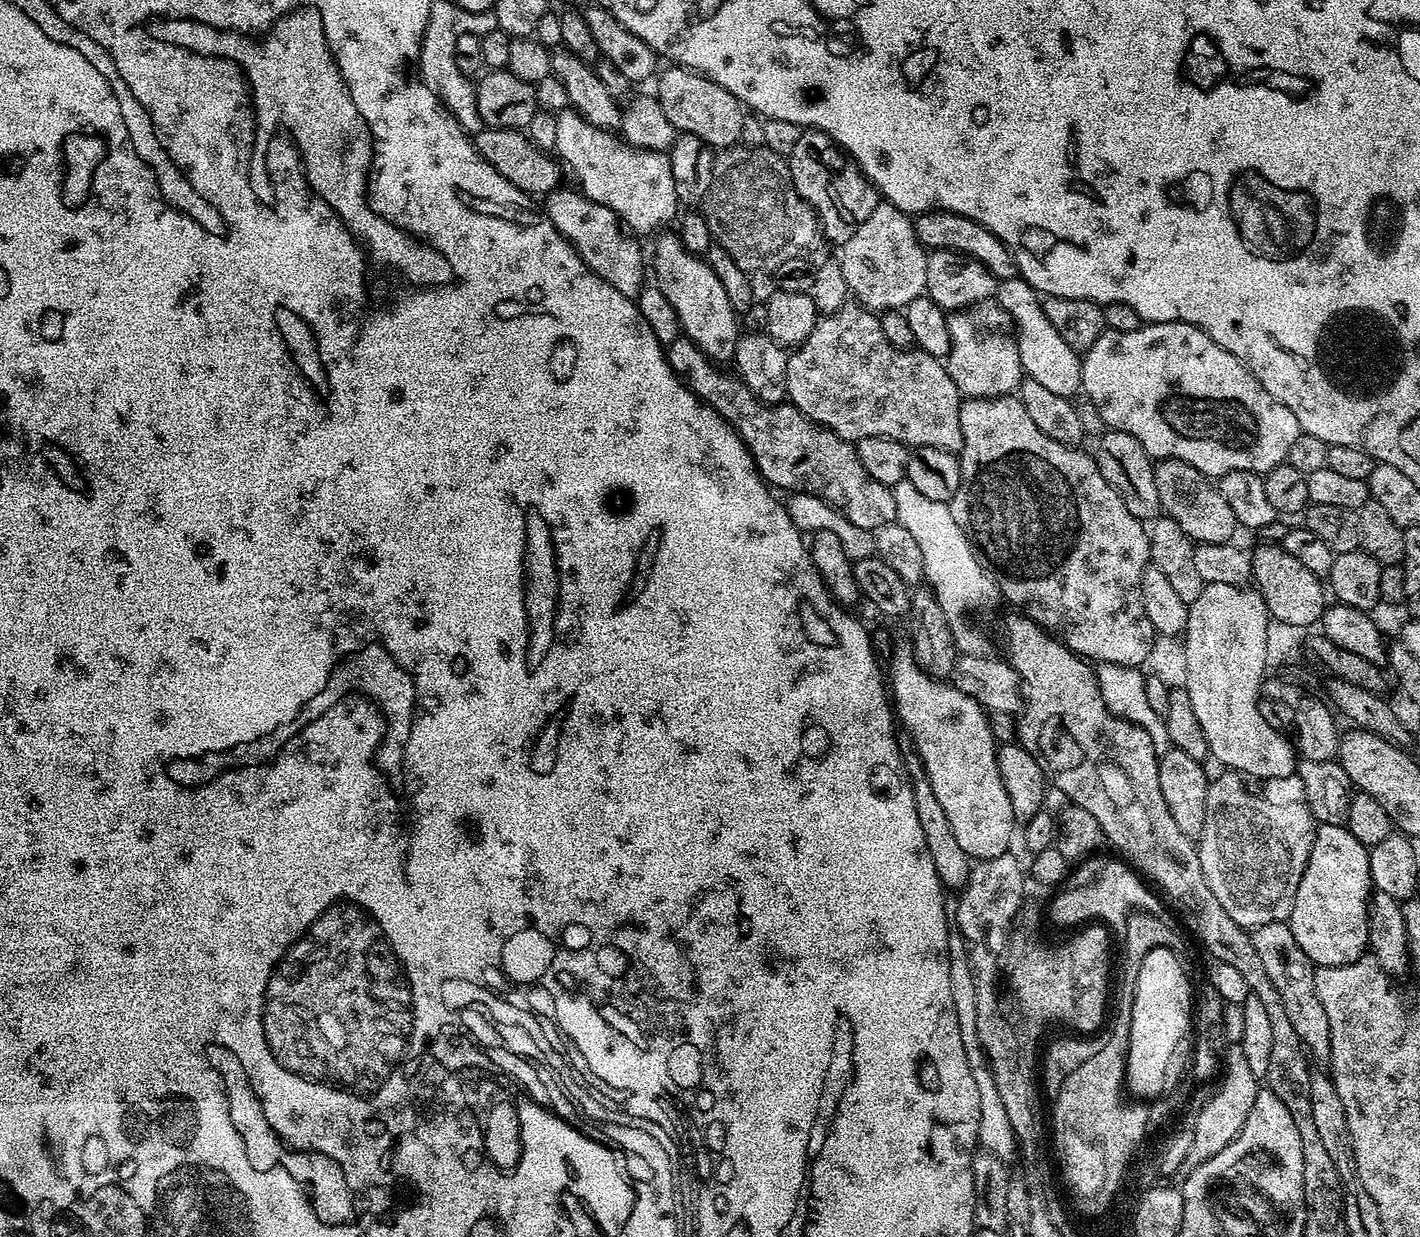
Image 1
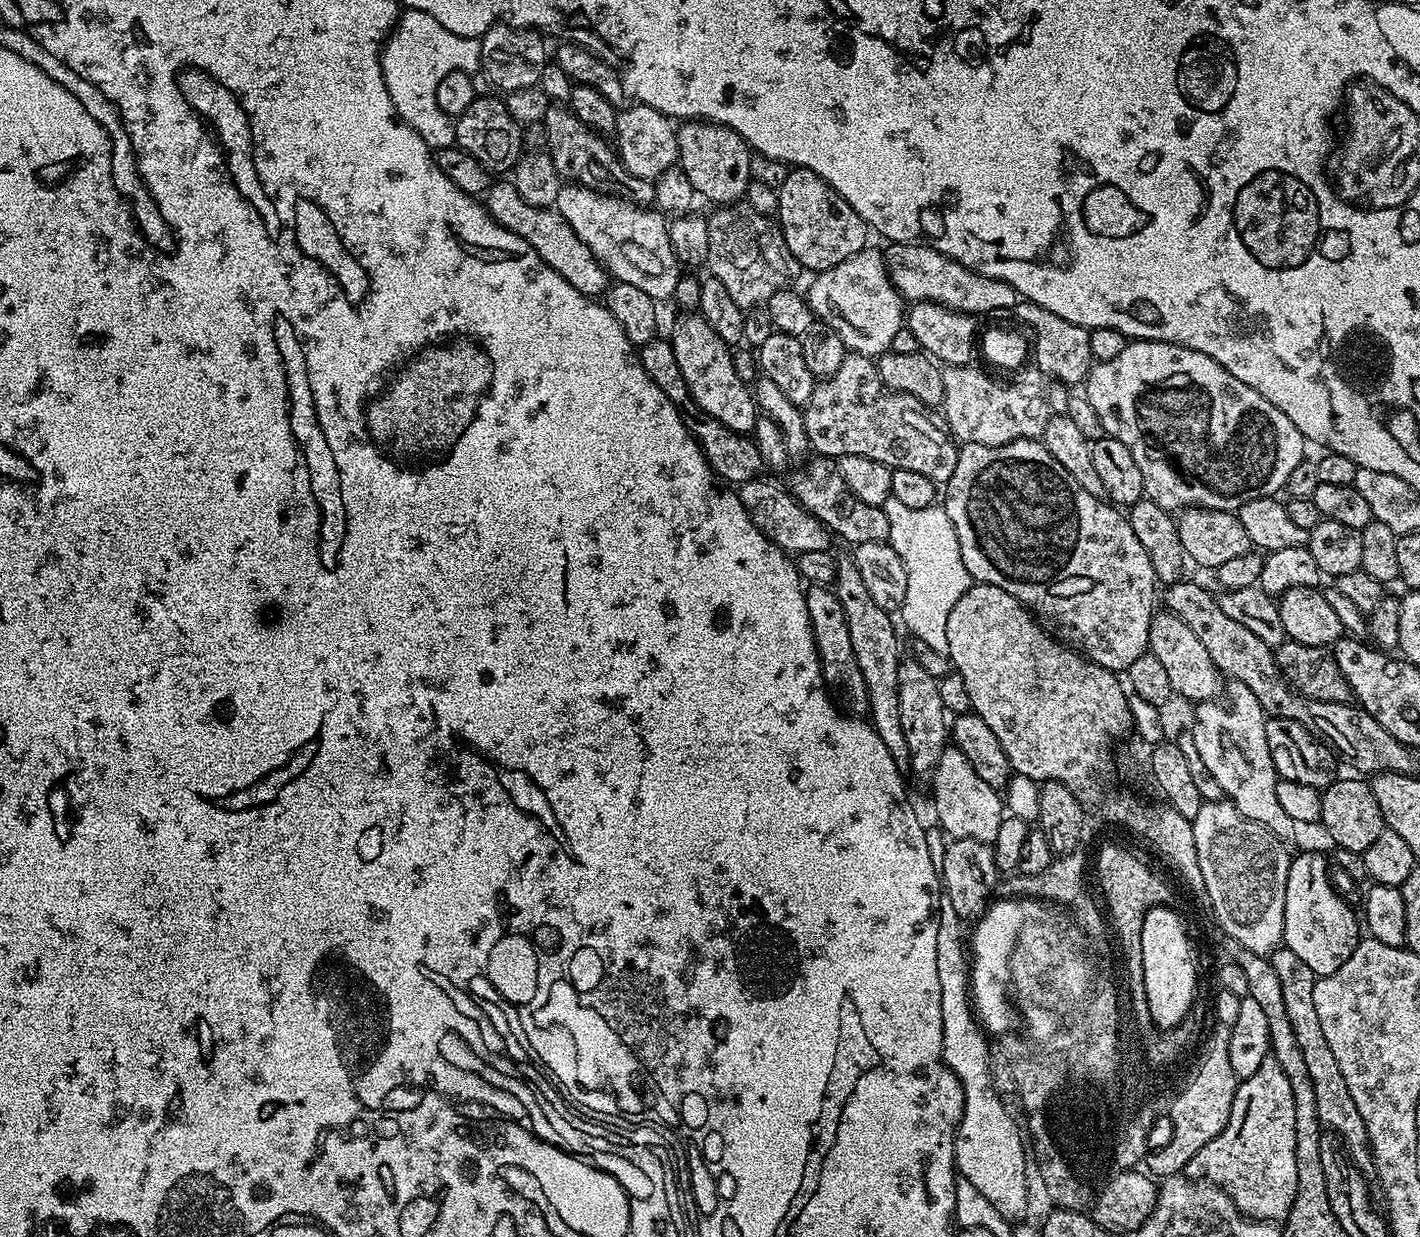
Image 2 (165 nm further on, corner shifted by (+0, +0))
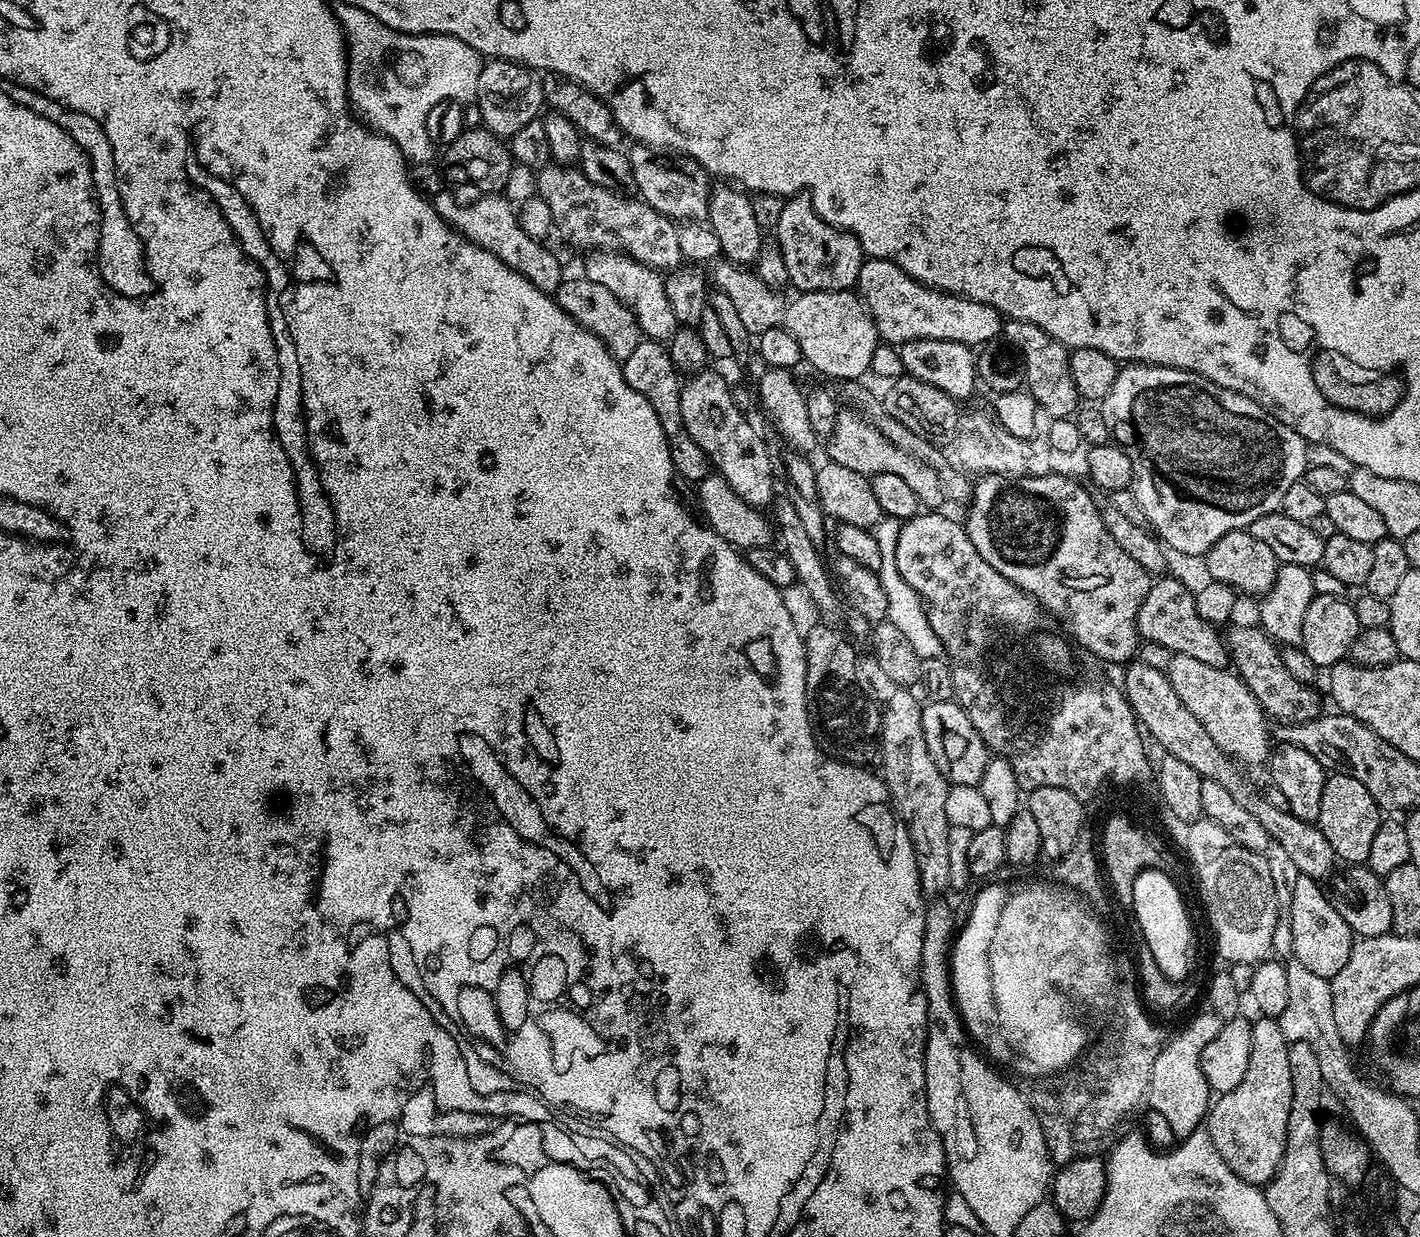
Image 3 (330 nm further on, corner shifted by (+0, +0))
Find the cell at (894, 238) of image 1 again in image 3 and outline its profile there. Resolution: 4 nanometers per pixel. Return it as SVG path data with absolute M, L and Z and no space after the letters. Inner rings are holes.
M852 290L846 291L810 291L799 293L785 307L784 328L800 344L802 357L810 362L820 373L838 378L840 382L852 382L869 373L872 367L874 352L880 343L876 323L859 295Z

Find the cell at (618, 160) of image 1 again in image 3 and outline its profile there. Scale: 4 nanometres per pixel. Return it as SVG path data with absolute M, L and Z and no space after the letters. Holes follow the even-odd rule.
M596 250L591 253L592 260L584 264L583 275L598 286L606 286L614 298L618 298L638 318L641 333L649 340L671 341L672 333L678 325L674 310L670 310L670 298L666 298L664 276L655 268L648 268L642 262L619 252Z

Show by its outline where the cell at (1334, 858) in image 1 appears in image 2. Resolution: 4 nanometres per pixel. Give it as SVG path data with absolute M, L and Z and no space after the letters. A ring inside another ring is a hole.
M1316 852L1292 856L1286 878L1286 910L1284 911L1283 947L1294 950L1319 978L1334 974L1362 939L1362 924L1352 908L1336 893L1328 877L1328 864Z

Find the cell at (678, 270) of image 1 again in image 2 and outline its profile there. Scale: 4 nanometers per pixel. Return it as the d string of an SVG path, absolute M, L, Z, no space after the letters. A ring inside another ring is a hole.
M680 314L676 320L676 329L670 333L672 353L678 362L678 370L682 370L682 378L686 378L688 393L694 398L696 405L710 418L716 418L735 432L751 433L756 427L758 409L753 389L742 378L738 378L734 370L733 349L704 321L699 314Z

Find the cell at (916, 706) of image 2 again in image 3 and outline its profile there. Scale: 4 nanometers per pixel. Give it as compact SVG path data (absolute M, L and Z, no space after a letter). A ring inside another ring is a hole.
M897 687L888 696L888 701L883 701L880 714L880 754L879 767L884 767L882 779L888 787L888 795L894 805L894 811L901 824L908 829L908 836L914 846L914 858L920 875L920 889L925 897L936 898L939 892L949 891L950 888L950 827L946 818L946 794L949 783L944 775L934 764L934 758L930 758L930 750L926 750L926 738L922 730L923 707L921 701L916 701L915 691L907 687Z

